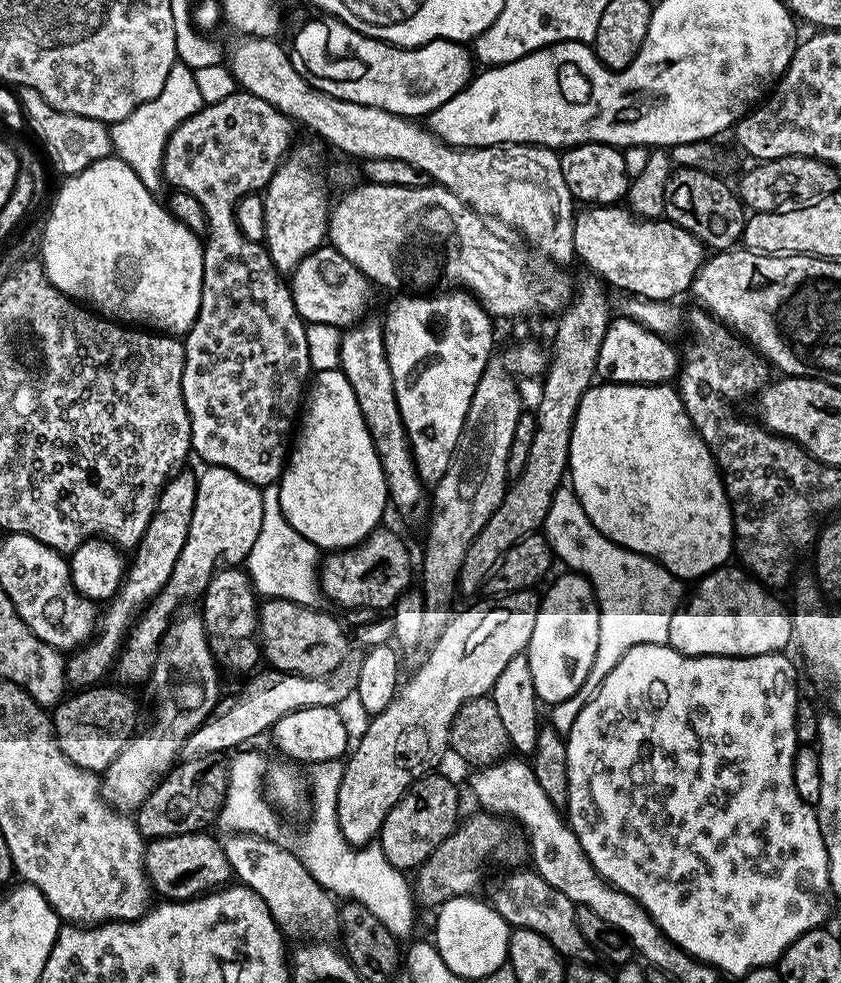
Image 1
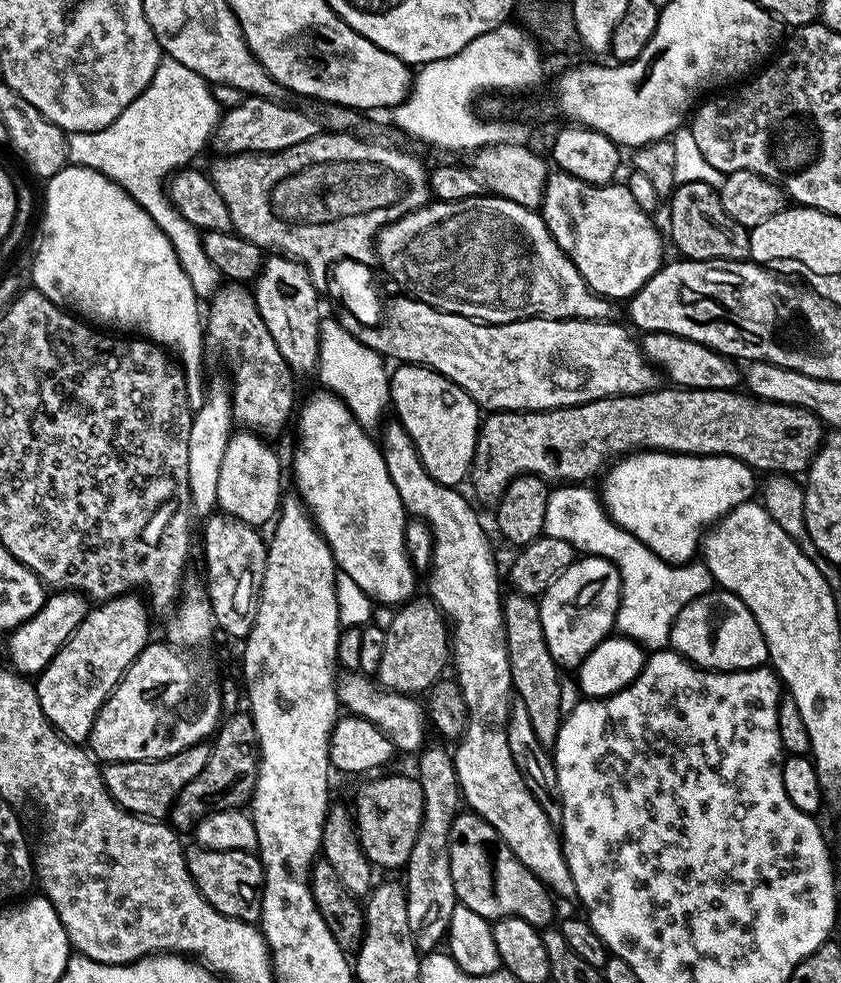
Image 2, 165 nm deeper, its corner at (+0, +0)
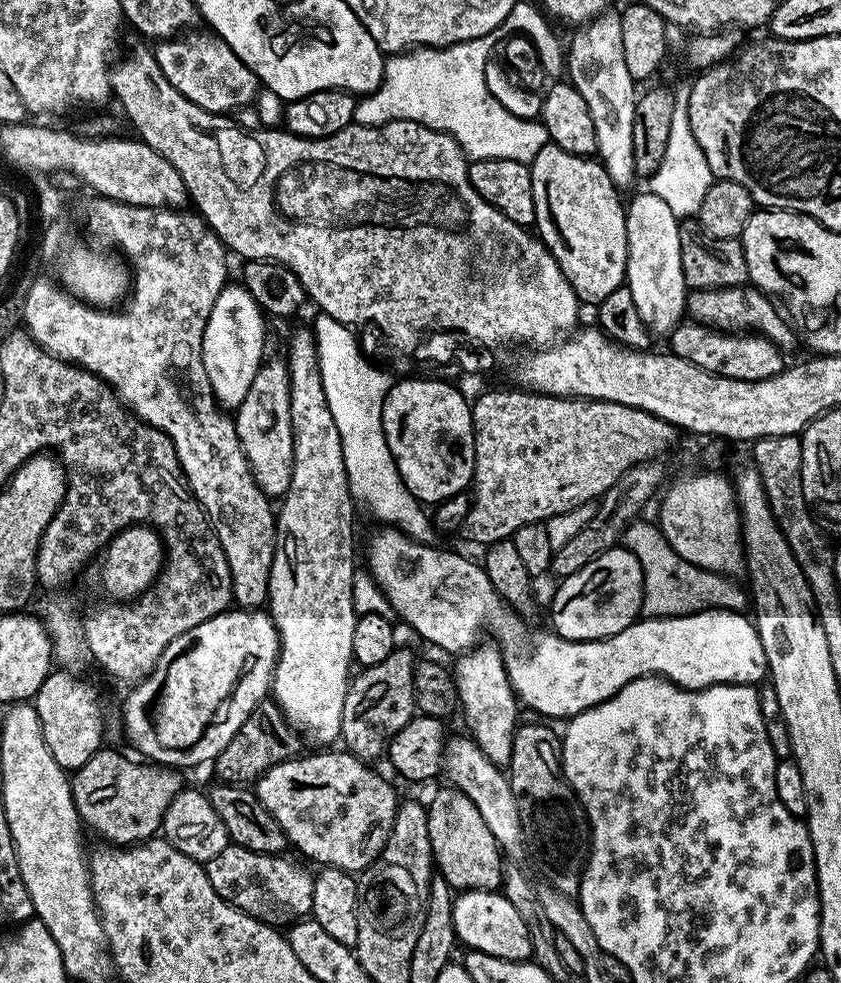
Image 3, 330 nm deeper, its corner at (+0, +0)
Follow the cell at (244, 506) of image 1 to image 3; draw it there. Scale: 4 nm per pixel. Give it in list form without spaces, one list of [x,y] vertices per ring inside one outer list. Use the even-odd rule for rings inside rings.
[[[283,359],[261,363],[258,374],[246,393],[246,398],[235,409],[236,436],[248,459],[248,468],[264,495],[283,497],[290,486],[290,474],[294,462],[294,440],[290,426],[290,378]]]

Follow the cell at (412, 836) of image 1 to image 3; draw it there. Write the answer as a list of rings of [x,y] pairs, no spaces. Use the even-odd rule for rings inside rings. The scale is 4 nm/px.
[[[316,750],[313,756],[301,755],[299,758],[290,760],[283,760],[280,764],[273,764],[272,767],[267,768],[264,773],[260,775],[259,780],[255,781],[254,791],[257,798],[260,800],[262,806],[266,808],[270,815],[273,816],[274,821],[278,822],[278,826],[285,832],[287,843],[292,848],[296,847],[298,851],[304,856],[309,856],[312,860],[317,860],[317,865],[327,866],[329,868],[341,868],[353,874],[359,874],[365,868],[369,868],[373,862],[378,858],[380,849],[386,846],[386,842],[390,838],[390,830],[396,821],[396,810],[398,807],[398,795],[392,789],[392,784],[388,780],[383,780],[378,773],[375,772],[375,767],[369,766],[365,761],[353,756],[347,750],[339,750],[340,752],[332,752],[336,750]],[[376,828],[376,845],[373,848],[364,848],[364,843],[368,840],[368,835]]]

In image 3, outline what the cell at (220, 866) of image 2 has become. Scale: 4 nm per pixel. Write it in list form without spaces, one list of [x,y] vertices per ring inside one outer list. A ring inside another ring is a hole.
[[[229,843],[222,854],[214,854],[214,858],[206,862],[206,871],[210,886],[214,886],[217,894],[230,906],[263,924],[288,926],[307,917],[312,911],[313,873],[287,858],[284,854],[251,852],[240,845]]]

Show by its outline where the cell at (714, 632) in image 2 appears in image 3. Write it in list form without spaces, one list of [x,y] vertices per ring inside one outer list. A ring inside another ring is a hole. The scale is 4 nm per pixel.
[[[391,526],[381,527],[381,532],[376,532],[368,540],[368,564],[366,570],[376,580],[376,585],[381,588],[386,594],[386,598],[390,602],[393,613],[398,617],[401,616],[418,635],[424,640],[429,640],[436,648],[441,648],[444,652],[452,652],[451,654],[463,654],[477,643],[478,637],[476,632],[484,632],[490,630],[491,639],[498,645],[500,652],[504,655],[504,665],[508,671],[508,677],[512,683],[512,691],[516,693],[519,703],[524,704],[528,708],[533,708],[537,712],[537,717],[548,718],[544,716],[564,716],[563,718],[571,718],[577,716],[580,712],[584,712],[588,708],[593,708],[595,704],[600,704],[604,700],[608,700],[614,694],[618,694],[618,690],[622,690],[622,686],[626,686],[630,682],[634,682],[643,676],[662,676],[664,679],[677,684],[679,688],[709,688],[715,684],[750,684],[753,686],[759,685],[761,681],[768,676],[768,663],[766,662],[766,650],[762,650],[762,638],[758,634],[755,623],[751,619],[744,617],[743,611],[732,612],[728,608],[707,608],[701,612],[689,612],[686,616],[657,616],[655,618],[640,618],[636,623],[626,626],[626,630],[622,630],[613,636],[607,636],[604,640],[567,640],[561,636],[557,636],[555,631],[547,630],[548,632],[540,632],[533,640],[528,641],[528,628],[525,617],[519,612],[515,612],[506,601],[498,594],[498,590],[494,590],[494,586],[490,582],[490,578],[486,574],[486,570],[479,563],[476,564],[472,560],[467,560],[460,552],[447,552],[444,548],[432,548],[431,543],[421,542],[407,536],[405,532],[399,531]]]

